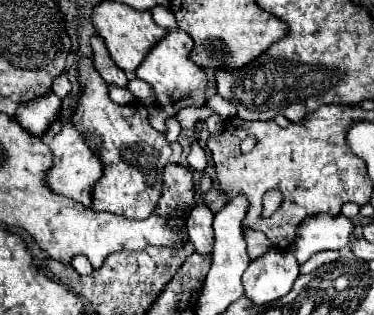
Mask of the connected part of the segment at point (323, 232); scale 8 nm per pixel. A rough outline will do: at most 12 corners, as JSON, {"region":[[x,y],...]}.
{"region":[[343,215],[297,225],[293,253],[305,263],[317,251],[345,247],[353,223]]}

